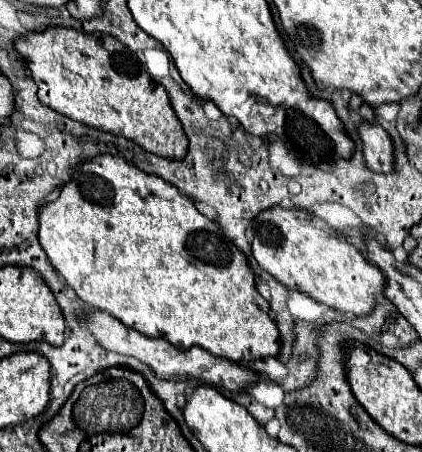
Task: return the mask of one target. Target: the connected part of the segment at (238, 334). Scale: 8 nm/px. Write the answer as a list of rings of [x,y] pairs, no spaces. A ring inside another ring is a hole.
[[[99,154],[99,156],[91,158],[91,160],[79,162],[75,166],[73,178],[63,184],[59,198],[53,200],[53,202],[47,202],[39,210],[39,242],[41,242],[43,250],[47,252],[47,258],[53,264],[53,268],[77,292],[79,300],[83,300],[91,308],[107,310],[111,316],[115,316],[117,320],[121,320],[123,324],[127,324],[129,328],[135,328],[137,332],[141,332],[145,336],[165,338],[179,350],[187,350],[191,346],[201,346],[207,352],[211,352],[213,356],[219,356],[219,358],[225,358],[225,360],[231,360],[231,362],[259,360],[259,358],[265,358],[265,356],[277,356],[277,352],[279,352],[281,340],[279,340],[277,326],[269,318],[267,300],[255,288],[255,276],[253,276],[253,272],[251,272],[251,268],[247,264],[247,258],[237,250],[237,246],[229,238],[225,238],[221,234],[219,226],[213,220],[209,220],[207,216],[203,216],[195,208],[195,204],[187,196],[183,196],[175,186],[165,182],[161,176],[141,172],[139,168],[127,164],[123,158],[109,156],[109,154]]]

